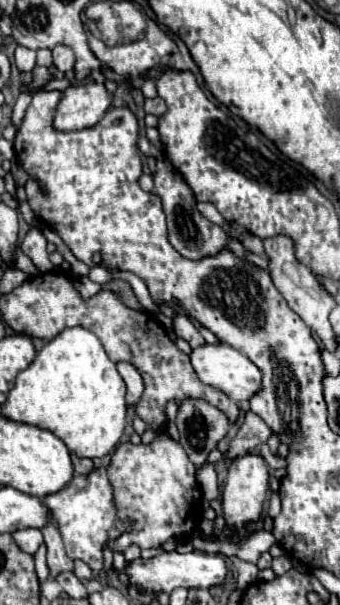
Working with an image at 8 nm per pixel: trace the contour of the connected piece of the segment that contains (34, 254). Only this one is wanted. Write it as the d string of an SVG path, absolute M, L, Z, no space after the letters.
M31 227L29 233L25 235L23 243L21 243L21 249L27 257L31 257L31 261L35 261L35 265L39 267L39 271L47 273L47 271L53 271L55 265L49 261L49 255L45 251L45 237L41 235L41 231L37 227Z

